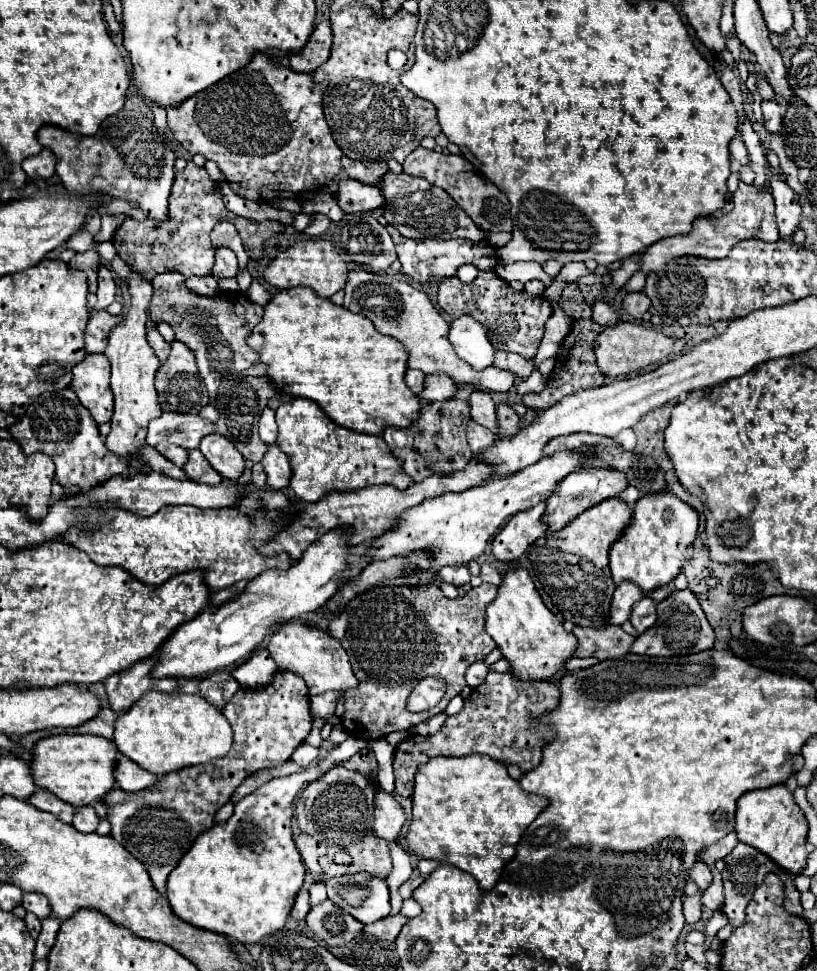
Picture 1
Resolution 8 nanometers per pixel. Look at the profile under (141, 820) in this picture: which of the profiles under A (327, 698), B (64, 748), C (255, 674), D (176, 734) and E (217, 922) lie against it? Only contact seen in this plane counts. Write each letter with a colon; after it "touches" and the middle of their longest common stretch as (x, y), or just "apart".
A: touches (310, 703)
B: touches (107, 793)
C: touches (272, 679)
D: touches (216, 759)
E: touches (183, 856)

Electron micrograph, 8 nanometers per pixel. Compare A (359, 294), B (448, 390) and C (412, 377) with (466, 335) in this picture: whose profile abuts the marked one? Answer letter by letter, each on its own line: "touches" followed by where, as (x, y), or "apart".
A: touches (461, 357)
B: apart
C: apart

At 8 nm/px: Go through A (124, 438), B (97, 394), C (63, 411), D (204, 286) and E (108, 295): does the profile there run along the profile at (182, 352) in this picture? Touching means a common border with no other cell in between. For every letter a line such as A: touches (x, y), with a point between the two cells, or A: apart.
A: touches (156, 389)
B: apart
C: apart
D: apart
E: apart

